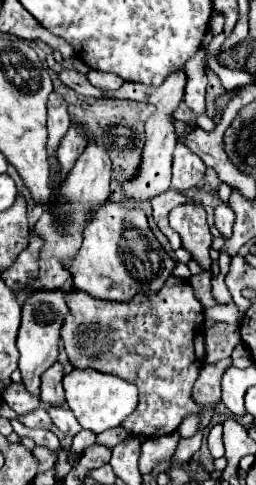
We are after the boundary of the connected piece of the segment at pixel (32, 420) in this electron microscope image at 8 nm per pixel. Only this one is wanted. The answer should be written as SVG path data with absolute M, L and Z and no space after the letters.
M44 406L36 408L34 412L28 412L28 414L20 416L18 420L24 422L26 426L30 426L30 428L52 428L52 420L50 420L50 416L48 416Z

